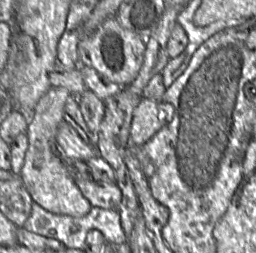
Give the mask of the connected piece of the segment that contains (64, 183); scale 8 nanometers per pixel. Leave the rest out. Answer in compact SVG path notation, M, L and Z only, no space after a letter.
M51 87L40 99L32 114L26 115L29 120L25 132L28 136L28 149L19 176L35 204L54 214L82 217L90 212L92 205L54 152L57 130L64 120L64 106L70 96L72 94L63 87Z

